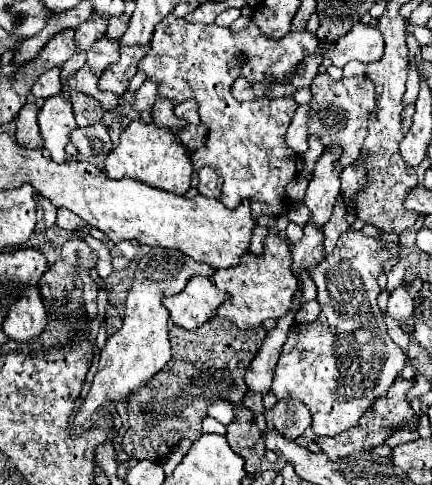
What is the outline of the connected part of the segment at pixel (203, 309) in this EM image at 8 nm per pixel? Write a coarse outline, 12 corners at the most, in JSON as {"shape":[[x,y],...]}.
{"shape":[[199,275],[163,299],[177,327],[211,321],[227,293]]}

